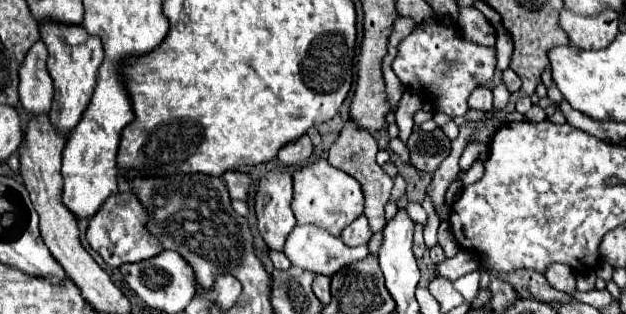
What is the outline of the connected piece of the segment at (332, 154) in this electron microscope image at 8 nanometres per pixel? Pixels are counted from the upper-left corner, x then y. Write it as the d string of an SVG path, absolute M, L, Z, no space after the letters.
M351 120L343 126L339 138L335 140L335 144L331 146L329 150L329 164L347 172L349 176L353 176L361 188L363 188L363 194L365 194L365 216L369 218L369 226L371 226L371 232L381 232L383 226L385 226L385 204L389 202L391 198L391 188L393 188L393 180L389 178L389 174L377 166L375 162L375 154L377 154L377 142L373 136L369 136L365 130L355 130L355 126L351 126Z

